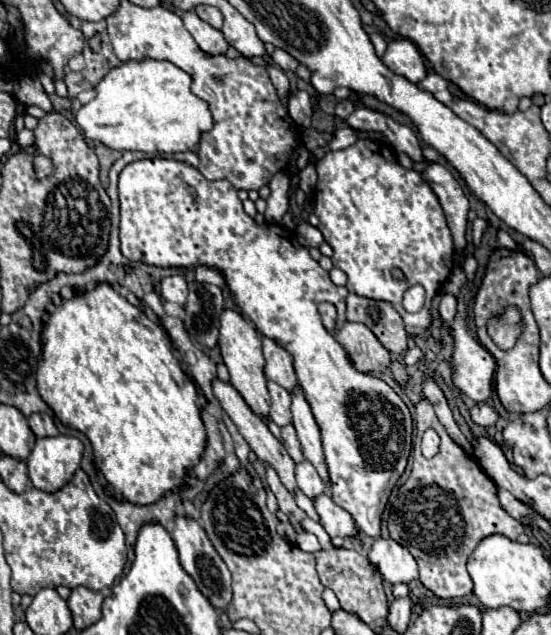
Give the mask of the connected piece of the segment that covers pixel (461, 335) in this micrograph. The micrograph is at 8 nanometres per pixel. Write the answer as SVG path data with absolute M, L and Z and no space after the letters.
M466 279L466 283L460 289L458 295L458 311L456 317L452 321L452 331L454 331L454 347L452 347L452 359L450 359L450 367L452 367L452 383L454 387L458 387L458 391L466 397L470 397L472 401L480 403L486 401L492 393L492 377L494 377L494 369L496 369L496 361L494 357L476 341L472 339L472 335L466 329L466 305L472 299L472 281Z

